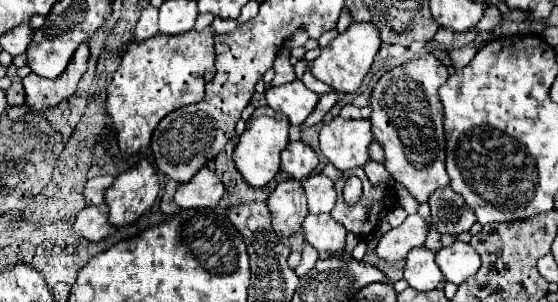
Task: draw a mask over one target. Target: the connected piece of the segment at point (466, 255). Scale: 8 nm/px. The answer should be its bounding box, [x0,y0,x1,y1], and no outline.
[437,242,481,284]

